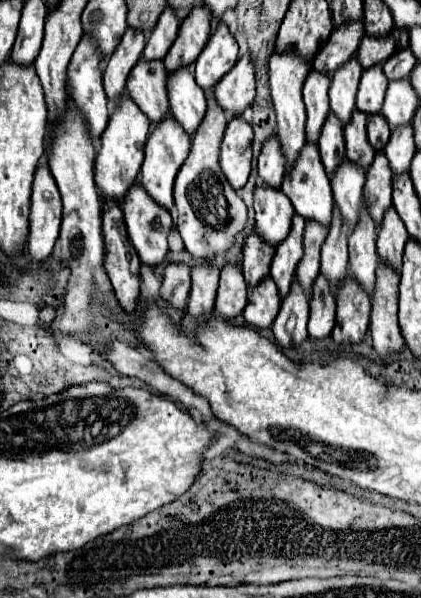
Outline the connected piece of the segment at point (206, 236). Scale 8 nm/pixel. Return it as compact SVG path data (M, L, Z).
M207 92L207 104L209 106L203 124L199 126L199 132L195 132L195 136L191 138L191 152L175 180L175 206L179 210L177 230L183 238L185 250L199 262L231 250L237 234L243 232L247 224L247 208L237 192L231 190L231 206L223 194L227 180L219 168L219 144L227 126L227 118L223 116L223 112L219 112L215 100L211 100L211 92Z

